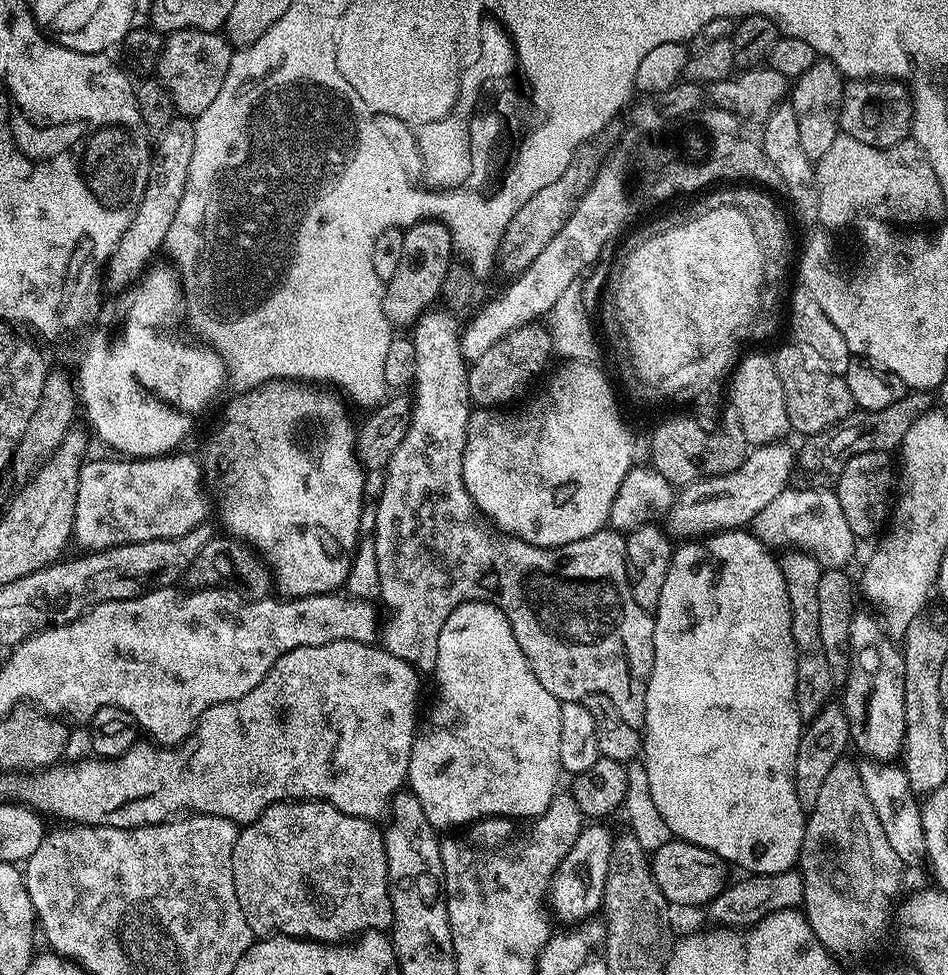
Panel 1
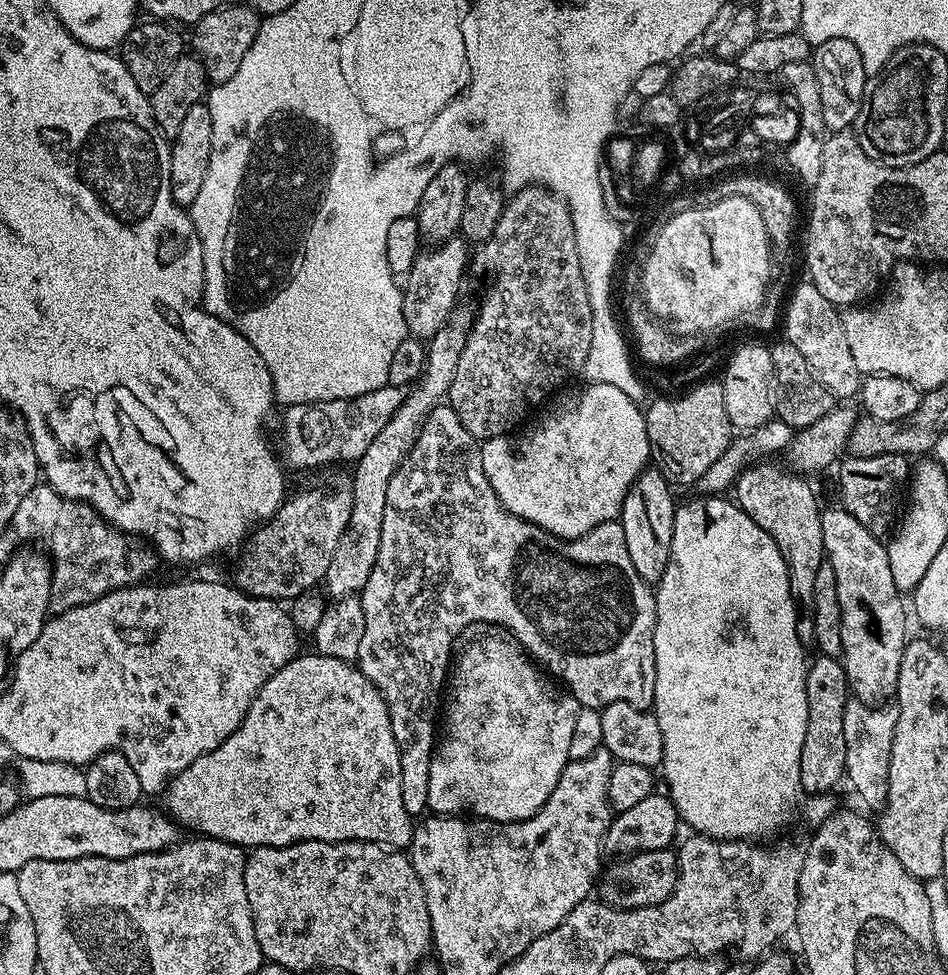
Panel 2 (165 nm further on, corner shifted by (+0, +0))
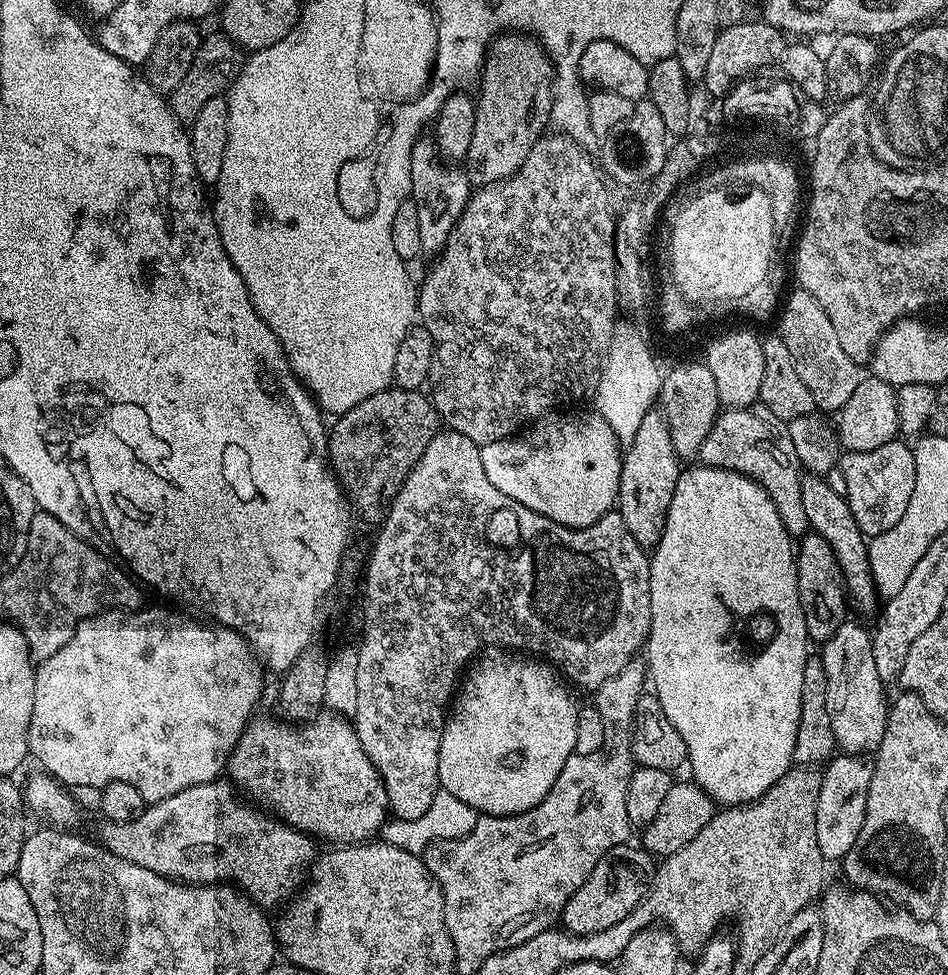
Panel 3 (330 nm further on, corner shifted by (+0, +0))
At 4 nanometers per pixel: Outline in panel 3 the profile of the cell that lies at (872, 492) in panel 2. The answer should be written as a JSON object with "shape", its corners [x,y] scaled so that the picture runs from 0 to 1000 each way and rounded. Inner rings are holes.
{"shape":[[[946,449],[935,453],[935,457],[926,457],[926,462],[890,464],[887,467],[885,479],[892,492],[889,510],[912,551],[919,552],[939,544],[939,539],[947,539],[947,535],[951,535],[951,527],[956,527],[960,507],[964,507],[966,479],[963,461],[953,454],[957,455]]]}

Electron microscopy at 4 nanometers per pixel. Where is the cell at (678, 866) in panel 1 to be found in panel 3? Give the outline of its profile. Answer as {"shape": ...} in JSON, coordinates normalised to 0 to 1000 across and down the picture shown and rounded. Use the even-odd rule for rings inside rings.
{"shape":[[[661,865],[645,870],[633,881],[631,888],[627,888],[622,901],[618,901],[618,905],[614,905],[614,909],[601,917],[601,925],[597,925],[593,936],[594,955],[608,960],[631,958],[631,954],[639,954],[639,950],[656,946],[656,942],[664,939],[679,924],[688,910],[693,887],[678,869],[667,869],[666,865]]]}

